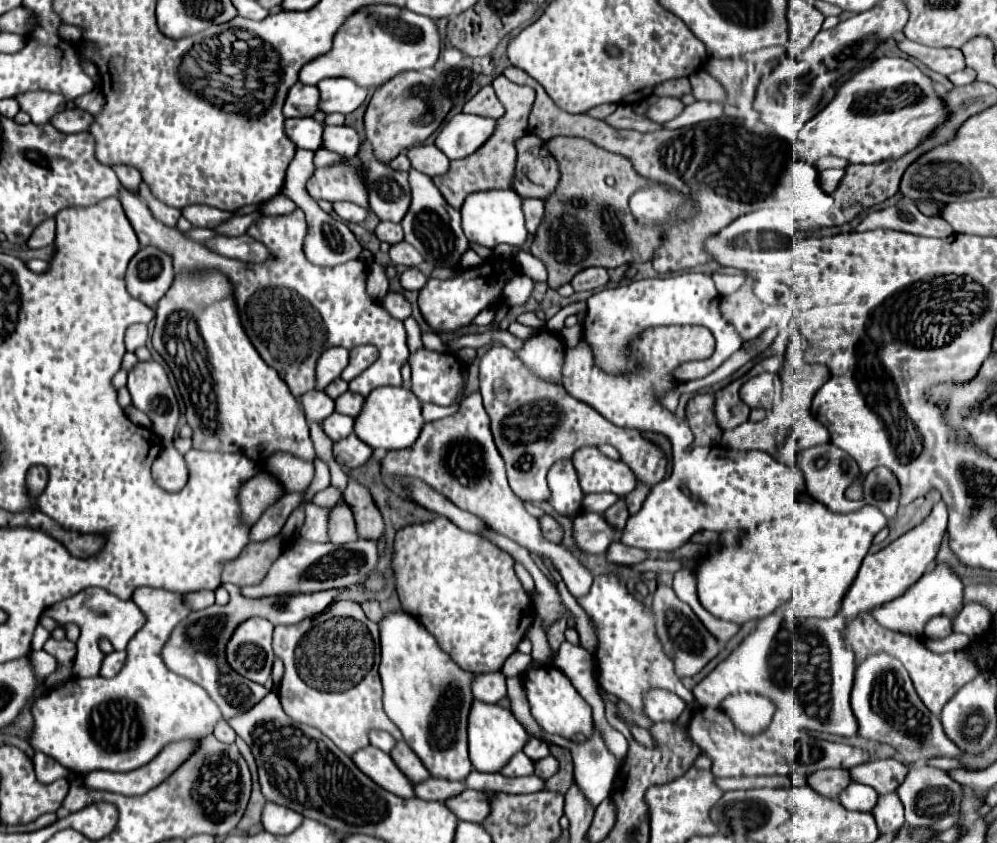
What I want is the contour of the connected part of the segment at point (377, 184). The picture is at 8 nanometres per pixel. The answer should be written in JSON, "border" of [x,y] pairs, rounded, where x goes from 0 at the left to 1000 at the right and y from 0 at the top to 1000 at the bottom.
{"border":[[[378,190],[370,192],[368,223],[372,249],[390,263],[402,263],[412,242],[410,206],[398,204]]]}

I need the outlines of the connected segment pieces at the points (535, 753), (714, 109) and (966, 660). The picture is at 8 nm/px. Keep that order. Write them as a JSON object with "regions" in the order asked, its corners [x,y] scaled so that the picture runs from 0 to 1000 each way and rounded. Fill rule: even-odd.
{"regions":[[[[531,875],[529,883],[525,885],[525,892],[533,899],[533,902],[541,902],[541,899],[547,899],[551,897],[551,885],[539,875]]],[[[695,121],[693,126],[687,126],[685,133],[677,140],[665,147],[665,152],[685,152],[685,149],[695,149],[705,142],[717,142],[725,138],[725,126],[719,121]]],[[[866,728],[862,733],[858,733],[852,743],[850,743],[850,759],[854,764],[854,769],[858,771],[858,785],[866,783],[866,778],[872,778],[872,776],[878,776],[878,773],[894,773],[894,778],[902,781],[916,811],[918,811],[918,819],[922,823],[922,828],[926,830],[926,835],[938,847],[942,849],[946,835],[950,835],[950,830],[954,830],[954,826],[970,809],[970,807],[976,807],[984,795],[978,790],[976,781],[970,778],[970,773],[962,771],[962,773],[952,773],[952,776],[936,776],[932,773],[924,757],[916,757],[916,754],[910,754],[910,752],[904,752],[904,750],[896,750],[896,747],[890,747],[886,745],[874,728]]]]}

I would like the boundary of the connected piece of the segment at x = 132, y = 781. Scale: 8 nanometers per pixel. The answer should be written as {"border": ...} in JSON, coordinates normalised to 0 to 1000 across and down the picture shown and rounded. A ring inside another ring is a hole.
{"border":[[[200,878],[172,880],[147,909],[141,909],[125,918],[97,913],[85,921],[85,930],[95,937],[109,937],[125,944],[145,942],[151,935],[159,932],[163,925],[168,925],[196,892],[196,887],[200,887]]]}

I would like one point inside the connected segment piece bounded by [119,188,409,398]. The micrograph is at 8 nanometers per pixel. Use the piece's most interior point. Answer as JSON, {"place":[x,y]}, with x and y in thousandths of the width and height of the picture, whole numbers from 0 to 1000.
{"place":[293,369]}

